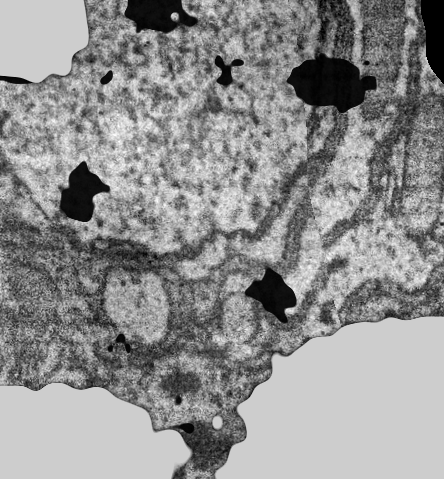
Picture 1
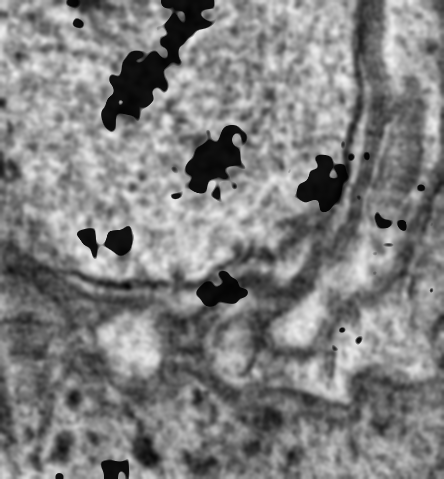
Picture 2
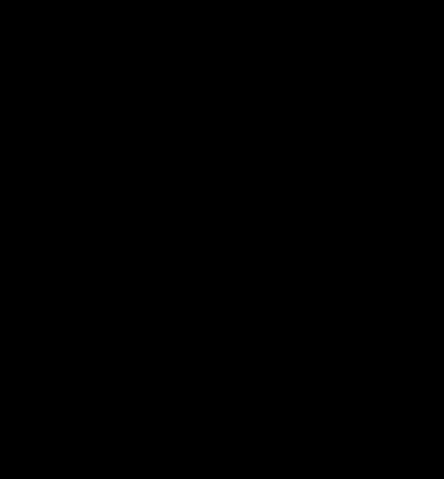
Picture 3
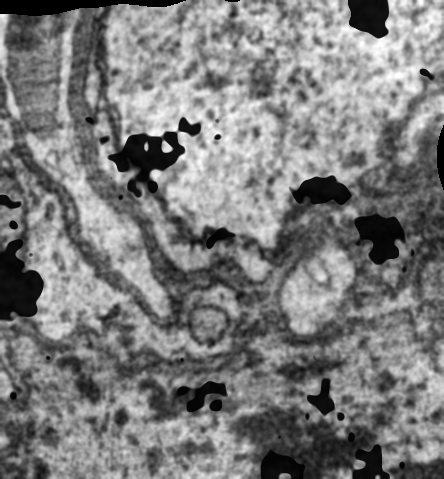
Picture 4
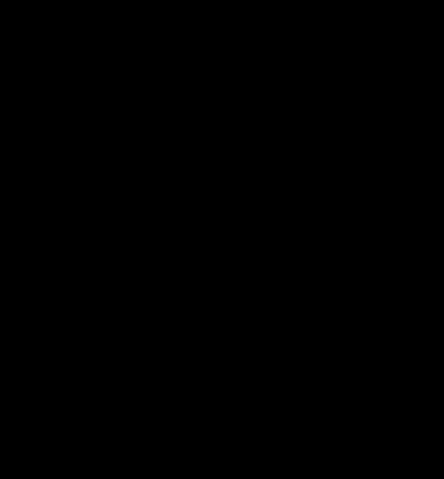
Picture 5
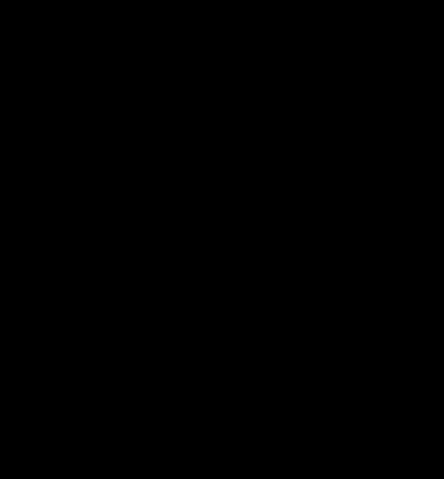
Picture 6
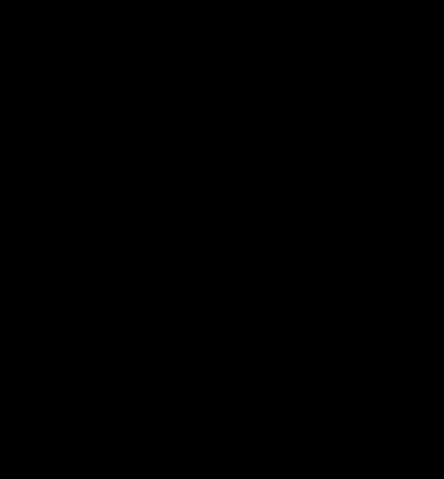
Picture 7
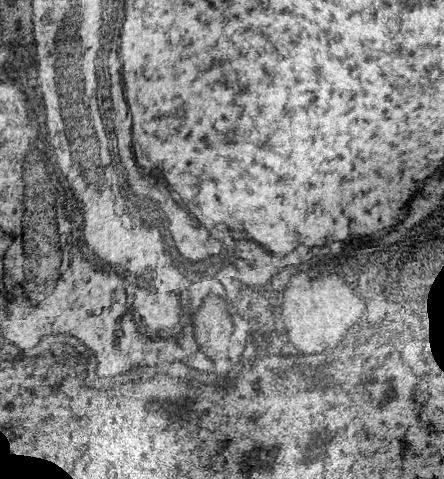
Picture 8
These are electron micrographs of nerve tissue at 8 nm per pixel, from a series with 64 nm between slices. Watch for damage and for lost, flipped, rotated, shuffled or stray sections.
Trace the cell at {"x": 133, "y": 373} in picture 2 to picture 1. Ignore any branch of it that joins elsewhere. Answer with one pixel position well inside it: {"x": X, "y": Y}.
{"x": 136, "y": 303}

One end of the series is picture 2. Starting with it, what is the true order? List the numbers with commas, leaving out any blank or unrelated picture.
2, 8, 1, 4

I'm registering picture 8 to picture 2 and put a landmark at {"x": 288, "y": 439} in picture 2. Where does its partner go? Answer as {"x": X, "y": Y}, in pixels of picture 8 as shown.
{"x": 154, "y": 422}

